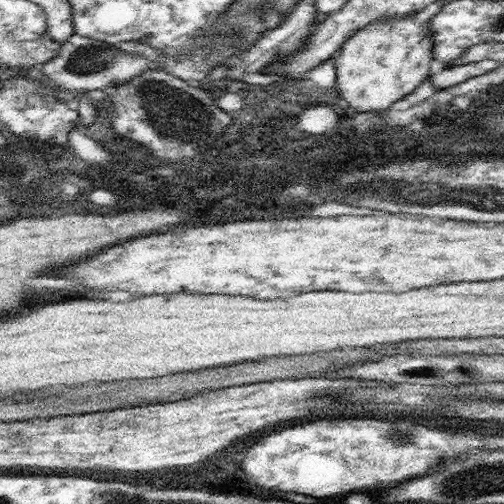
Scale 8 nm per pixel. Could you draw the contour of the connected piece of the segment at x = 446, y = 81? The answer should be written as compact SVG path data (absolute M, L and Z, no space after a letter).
M490 59L470 64L454 64L452 66L444 66L440 61L433 60L429 76L432 84L439 91L465 80L489 73L499 66L499 62Z

